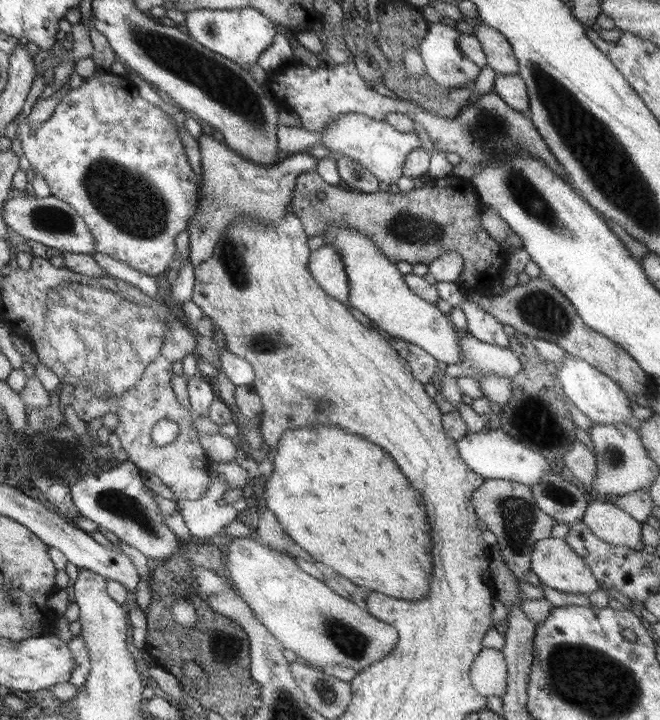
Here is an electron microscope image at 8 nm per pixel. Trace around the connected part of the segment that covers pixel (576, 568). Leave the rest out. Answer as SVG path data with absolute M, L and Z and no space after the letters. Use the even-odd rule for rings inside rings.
M548 537L546 539L537 540L532 547L530 554L531 571L538 575L542 584L568 594L592 594L601 588L596 577L592 575L590 567L586 565L586 561L574 552L574 549L568 545L566 539L557 539L556 537Z

